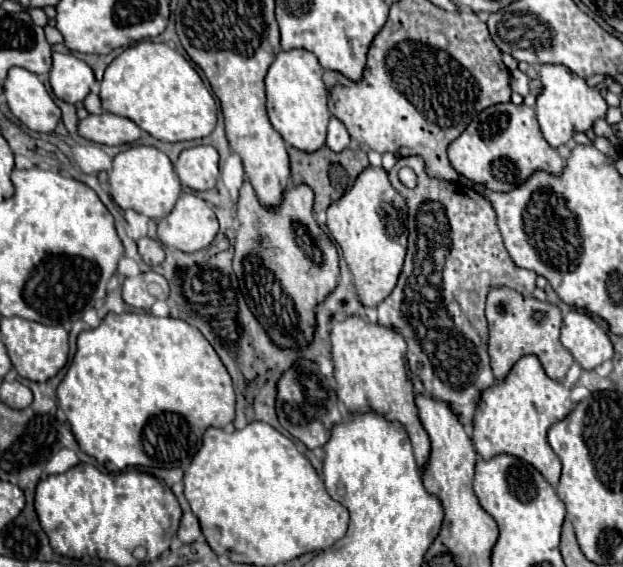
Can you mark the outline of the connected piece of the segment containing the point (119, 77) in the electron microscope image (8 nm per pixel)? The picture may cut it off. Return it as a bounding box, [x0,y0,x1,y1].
[102,42,216,142]

